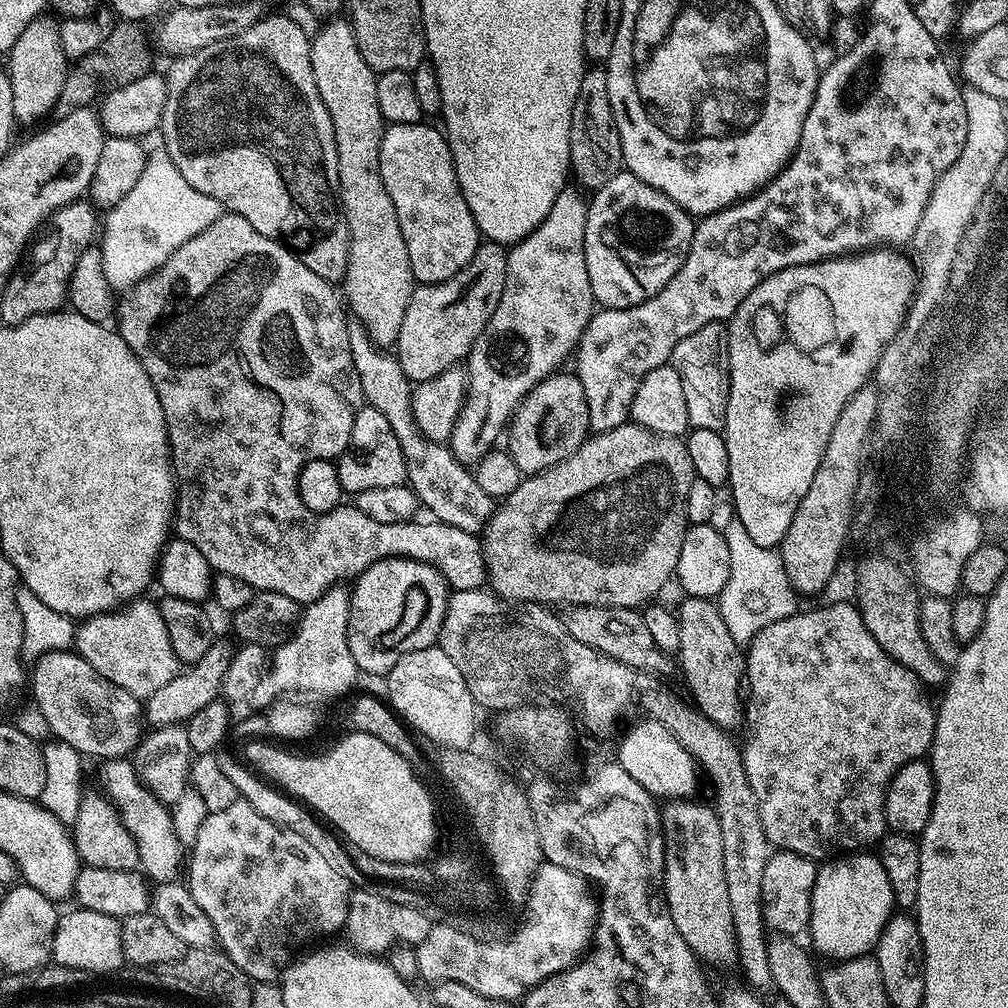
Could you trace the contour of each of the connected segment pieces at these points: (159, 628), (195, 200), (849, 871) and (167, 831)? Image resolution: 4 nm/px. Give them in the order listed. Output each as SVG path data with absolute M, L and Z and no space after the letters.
M148 598L130 600L113 611L87 617L76 629L74 648L102 678L138 698L154 694L154 690L166 686L182 670L174 646L170 646L170 634L166 622L162 622L159 607Z
M157 150L145 161L142 170L142 178L138 178L137 184L122 198L122 202L113 204L107 209L105 218L102 220L102 239L99 241L99 248L102 250L102 266L106 270L106 282L110 282L113 290L127 290L135 287L140 280L146 280L153 273L159 271L161 267L171 258L173 254L186 242L208 226L213 224L222 214L222 209L218 201L210 198L210 194L198 194L182 174L178 174L178 166L168 153Z
M860 850L825 860L816 869L810 902L807 931L812 932L811 947L817 953L832 956L828 958L833 961L867 956L880 941L882 930L895 908L890 878L886 878L886 870L882 870L879 855Z
M108 758L100 768L100 788L106 799L116 808L121 822L130 830L138 846L138 858L143 875L156 884L165 884L181 875L186 860L186 848L175 833L172 812L140 780L131 759Z

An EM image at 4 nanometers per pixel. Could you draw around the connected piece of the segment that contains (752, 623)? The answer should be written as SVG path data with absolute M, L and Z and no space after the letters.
M735 518L729 520L728 525L723 525L722 531L726 546L730 546L732 569L726 586L720 591L718 607L722 614L722 622L726 622L726 630L730 630L734 642L738 642L741 646L747 646L763 628L791 616L793 612L797 611L796 599L798 598L794 587L788 583L788 575L779 553L775 549L758 546L758 542L754 542L754 538L750 538L750 534L746 534L746 526L742 526L740 520Z

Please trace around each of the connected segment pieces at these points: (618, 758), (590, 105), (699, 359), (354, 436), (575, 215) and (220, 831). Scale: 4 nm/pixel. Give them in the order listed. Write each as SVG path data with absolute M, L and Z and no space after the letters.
M640 718L640 721L621 738L614 760L615 763L622 766L622 770L626 770L626 774L630 774L630 778L634 778L634 782L638 782L638 786L645 788L653 798L661 798L660 796L664 796L663 798L686 798L695 793L692 791L696 788L698 765L691 754L672 737L672 732L666 730L666 726L662 726L662 722Z
M592 66L585 71L582 86L578 86L574 114L570 114L570 172L581 189L595 190L606 186L623 168L622 142L610 106L608 73L603 67Z
M710 322L702 330L694 330L674 346L672 368L682 378L686 394L686 414L692 428L720 432L726 422L728 405L728 329L721 322Z
M367 406L358 410L354 418L354 430L350 430L350 442L343 456L339 457L340 481L345 493L374 490L377 486L398 486L406 480L406 462L402 446L390 428L390 422L378 410Z
M560 192L558 198L554 198L554 206L550 206L550 214L542 218L538 227L526 239L508 248L506 286L502 290L498 310L494 310L490 322L486 322L486 330L476 339L466 357L468 390L450 441L452 453L465 466L475 465L477 460L492 451L499 441L496 439L505 435L516 409L520 407L520 401L532 391L535 384L541 384L561 367L560 362L573 353L580 343L580 335L594 315L590 274L586 274L588 204L579 196L581 193L576 192Z
M237 798L230 806L226 806L226 810L208 813L208 817L198 833L197 842L190 848L190 857L186 862L186 876L187 872L186 883L190 894L194 894L194 902L198 902L198 906L202 906L206 918L210 918L210 922L214 922L216 944L230 958L230 962L234 962L234 966L238 966L238 970L245 972L256 984L270 984L279 981L282 970L292 963L294 957L301 951L299 948L303 944L308 944L311 940L318 939L319 936L332 936L336 931L339 933L348 917L348 903L354 891L353 885L337 871L333 871L333 868L329 867L325 859L310 846L309 842L306 842L306 839L289 828L283 828L270 822L269 819L258 814L250 802L241 798Z

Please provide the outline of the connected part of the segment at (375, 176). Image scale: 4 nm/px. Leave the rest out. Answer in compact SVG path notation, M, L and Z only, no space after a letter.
M340 18L329 19L332 21L322 25L317 30L316 36L314 32L311 42L314 82L318 86L318 94L334 126L340 201L350 230L350 258L348 273L342 281L345 292L343 295L346 297L347 307L364 325L372 340L381 348L388 350L395 345L398 330L402 330L402 318L406 318L406 306L410 306L410 294L414 287L410 270L410 254L406 254L406 242L402 242L402 226L398 226L398 214L394 214L394 202L390 202L390 194L386 194L386 186L382 186L380 147L386 122L378 110L377 73L373 72L366 58L362 58L351 23L347 19L336 19Z

